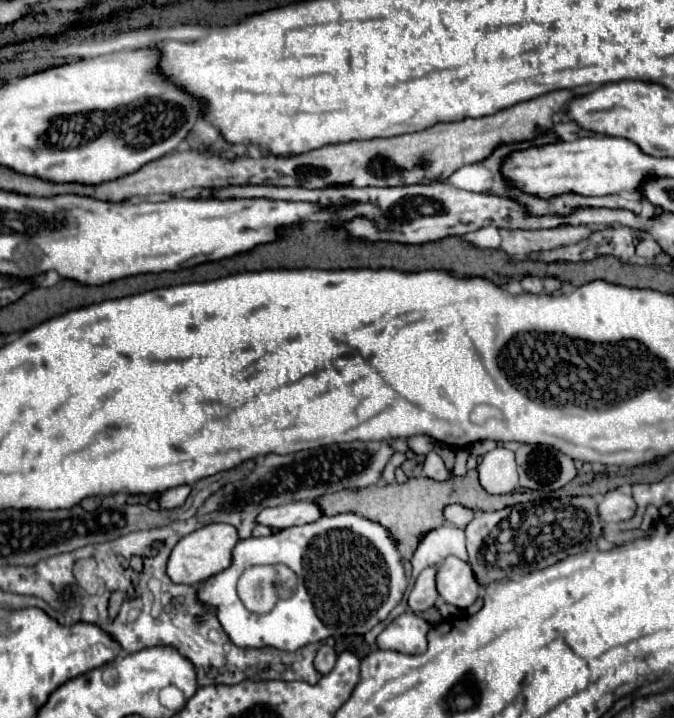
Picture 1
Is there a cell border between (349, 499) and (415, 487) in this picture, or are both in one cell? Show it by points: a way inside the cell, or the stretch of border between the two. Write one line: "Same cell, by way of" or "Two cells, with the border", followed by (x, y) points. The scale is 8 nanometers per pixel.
Same cell, by way of (384, 493)

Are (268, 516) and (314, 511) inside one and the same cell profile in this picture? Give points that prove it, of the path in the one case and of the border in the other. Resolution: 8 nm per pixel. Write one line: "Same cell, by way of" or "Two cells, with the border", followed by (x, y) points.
Same cell, by way of (272, 520), (293, 514)

